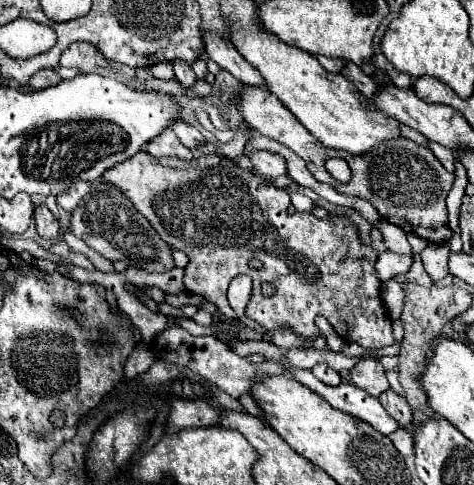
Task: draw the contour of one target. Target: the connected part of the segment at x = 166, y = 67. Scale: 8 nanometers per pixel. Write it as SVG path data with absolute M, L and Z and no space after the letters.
M158 63L157 65L152 66L151 68L154 78L157 79L170 79L174 76L174 70L172 63Z

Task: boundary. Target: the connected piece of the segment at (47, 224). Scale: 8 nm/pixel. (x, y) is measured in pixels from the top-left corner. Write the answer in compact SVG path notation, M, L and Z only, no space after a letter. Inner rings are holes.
M45 205L35 207L35 221L37 221L37 233L43 239L57 239L59 237L59 223Z

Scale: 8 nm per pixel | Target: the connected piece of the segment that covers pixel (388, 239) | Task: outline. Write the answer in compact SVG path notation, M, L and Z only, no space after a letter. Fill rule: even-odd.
M377 221L373 223L373 229L377 229L383 235L383 243L387 247L387 251L391 253L403 253L403 255L413 255L411 253L411 245L407 243L407 237L403 233L403 229L391 225L389 221Z

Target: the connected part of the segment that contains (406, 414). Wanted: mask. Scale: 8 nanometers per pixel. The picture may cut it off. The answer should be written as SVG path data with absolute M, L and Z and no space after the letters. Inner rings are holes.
M389 389L389 391L381 393L379 403L381 403L381 405L385 407L385 411L399 423L401 429L407 429L407 431L409 431L413 413L411 413L411 407L407 405L407 401L405 401L401 395L397 395L395 391Z

